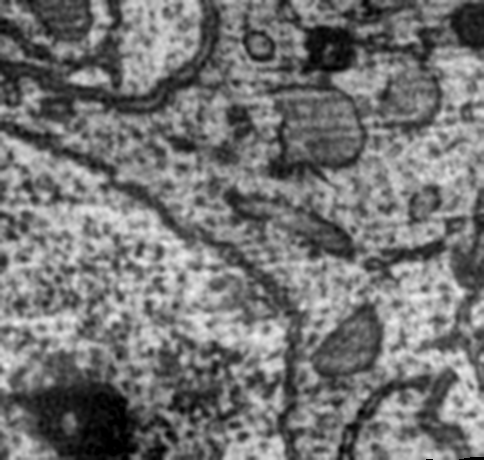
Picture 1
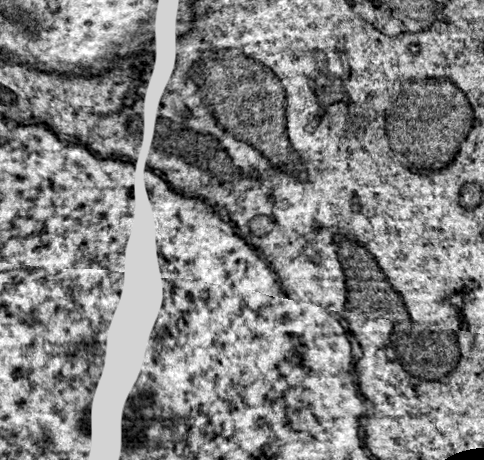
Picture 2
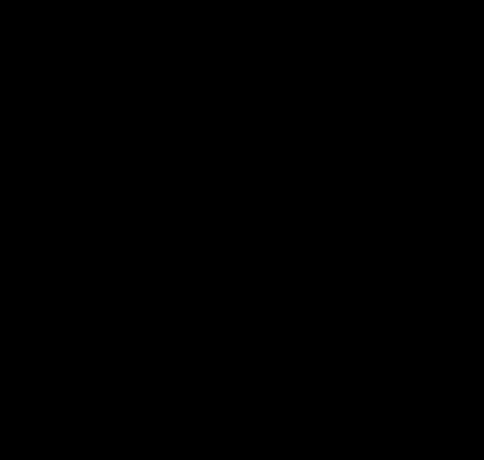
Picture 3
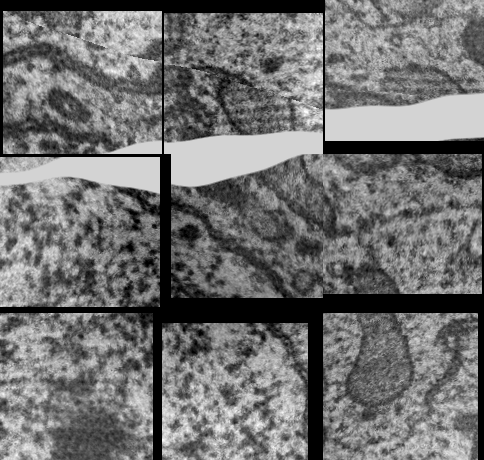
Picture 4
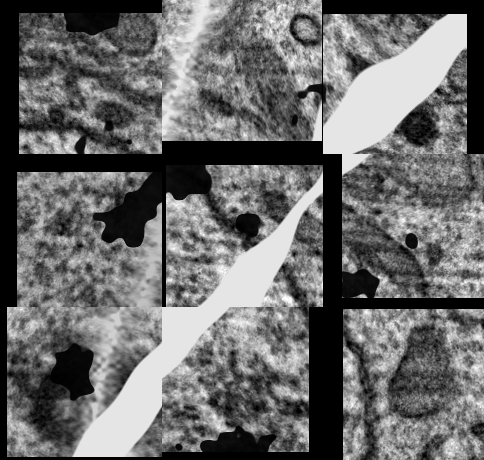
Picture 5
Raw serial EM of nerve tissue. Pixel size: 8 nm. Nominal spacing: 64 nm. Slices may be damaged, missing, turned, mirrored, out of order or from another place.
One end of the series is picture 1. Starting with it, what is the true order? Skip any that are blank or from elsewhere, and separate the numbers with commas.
1, 5, 4, 2

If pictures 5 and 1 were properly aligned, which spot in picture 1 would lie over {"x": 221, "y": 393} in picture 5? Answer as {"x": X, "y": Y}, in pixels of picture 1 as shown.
{"x": 184, "y": 393}

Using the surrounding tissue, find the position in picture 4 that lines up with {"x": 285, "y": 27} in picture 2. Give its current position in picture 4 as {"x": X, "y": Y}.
{"x": 258, "y": 41}

